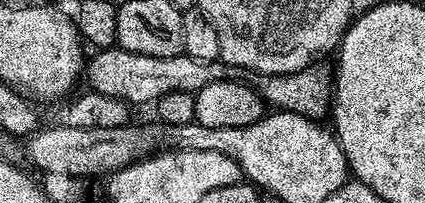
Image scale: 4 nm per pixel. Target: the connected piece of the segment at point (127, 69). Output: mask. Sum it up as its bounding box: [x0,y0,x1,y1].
[84,44,244,104]

